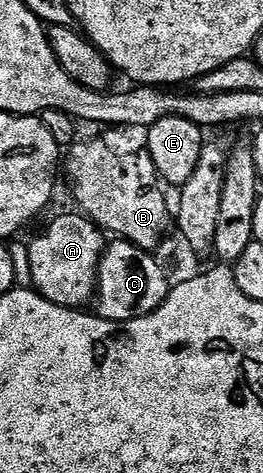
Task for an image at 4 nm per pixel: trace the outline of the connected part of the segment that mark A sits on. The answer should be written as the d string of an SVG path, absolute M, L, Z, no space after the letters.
M80 212L61 214L34 242L28 243L31 256L32 289L51 304L66 306L72 310L88 307L97 293L97 270L107 245L106 235Z

